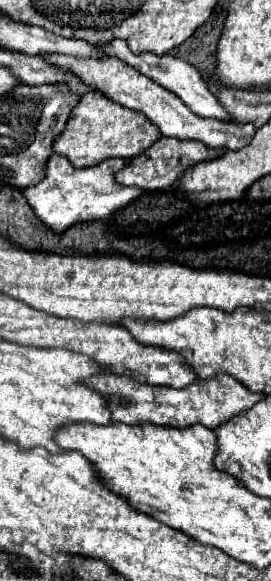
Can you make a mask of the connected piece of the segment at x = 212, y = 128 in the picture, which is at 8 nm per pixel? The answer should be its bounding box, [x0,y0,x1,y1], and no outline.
[45,55,255,149]

